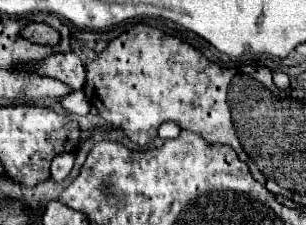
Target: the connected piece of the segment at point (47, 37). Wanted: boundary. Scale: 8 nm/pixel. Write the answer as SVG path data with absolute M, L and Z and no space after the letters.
M32 22L22 30L22 36L28 38L30 42L38 42L38 44L52 44L52 42L60 42L60 34L44 24L44 22Z

